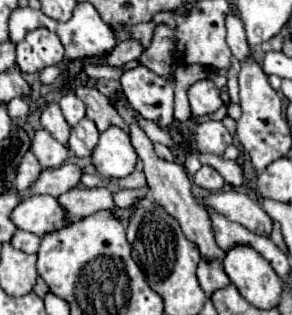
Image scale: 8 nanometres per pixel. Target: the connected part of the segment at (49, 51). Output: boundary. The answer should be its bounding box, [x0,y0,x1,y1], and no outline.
[16,27,64,73]

